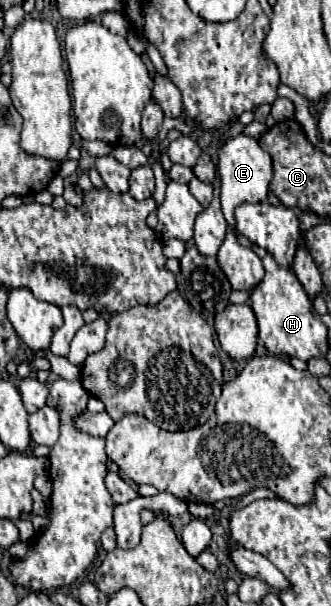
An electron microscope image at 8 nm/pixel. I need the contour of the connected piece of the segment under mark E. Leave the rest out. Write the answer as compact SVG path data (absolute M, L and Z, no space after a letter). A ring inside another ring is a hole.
M236 136L224 144L218 156L218 170L220 170L220 210L228 222L228 226L234 230L234 210L236 206L250 202L264 202L268 198L268 184L272 180L272 158L256 138L250 136Z

